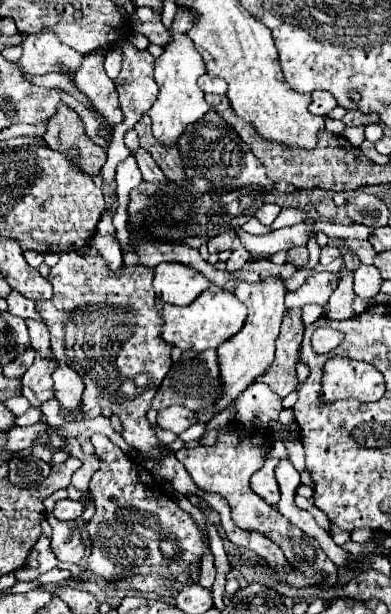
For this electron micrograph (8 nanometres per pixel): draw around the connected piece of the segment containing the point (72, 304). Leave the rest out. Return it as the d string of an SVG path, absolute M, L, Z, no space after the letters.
M76 251L62 253L60 261L48 275L48 281L54 287L54 297L36 303L38 315L44 317L50 329L52 355L58 363L72 365L72 369L76 369L76 373L84 379L86 389L82 395L82 409L88 409L88 401L94 401L98 407L106 407L120 417L124 427L122 437L130 447L156 463L152 467L152 475L156 479L164 477L182 495L196 493L204 497L206 503L220 513L220 523L232 543L252 549L270 567L278 567L282 573L292 573L294 569L288 565L282 549L272 539L256 531L240 531L234 525L230 507L222 497L202 493L194 487L192 477L176 459L174 451L160 447L160 439L146 419L146 413L152 407L150 401L172 365L172 347L160 337L162 317L154 311L156 293L152 279L154 271L150 267L120 267L118 271L110 271L100 255L86 259Z

